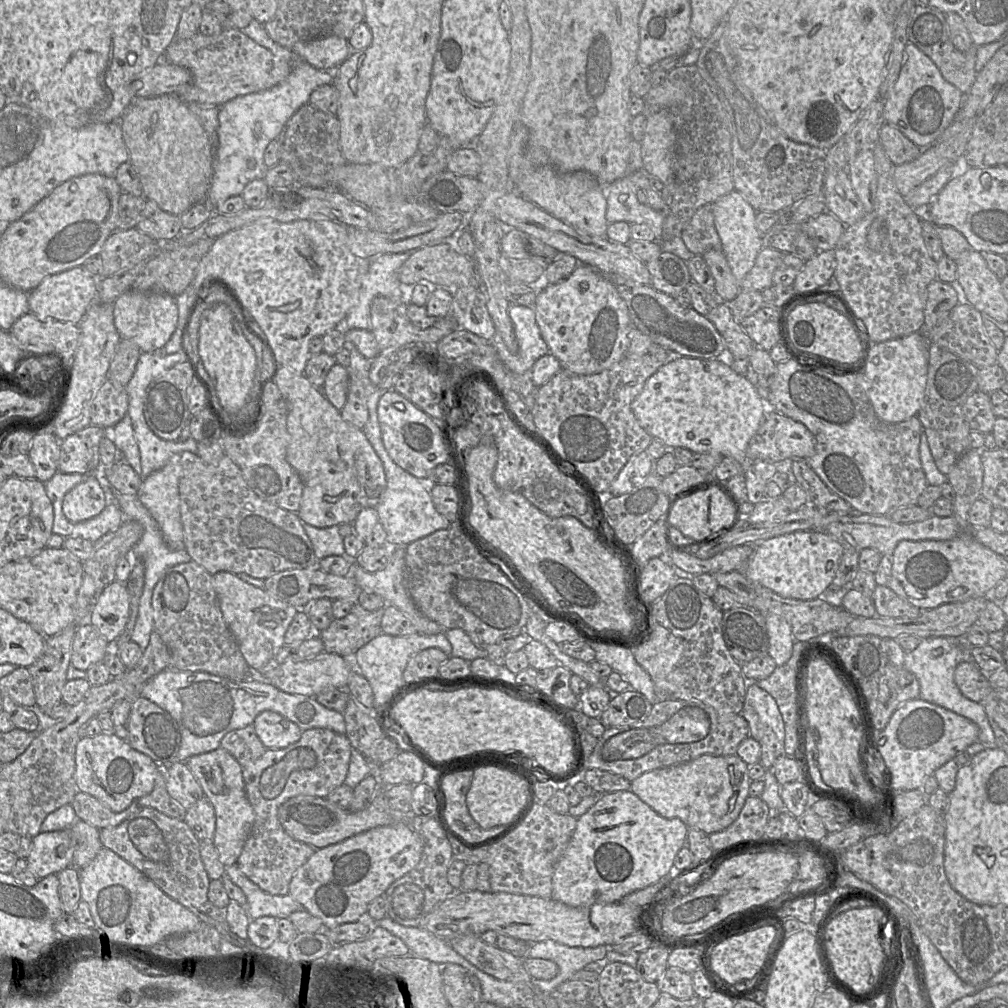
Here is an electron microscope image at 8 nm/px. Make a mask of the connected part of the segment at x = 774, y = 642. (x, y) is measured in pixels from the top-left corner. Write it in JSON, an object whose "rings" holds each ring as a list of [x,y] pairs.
{"rings":[[[759,612],[765,619],[769,639],[768,654],[777,666],[784,665],[791,657],[793,645],[797,641],[791,627],[780,615],[772,612]]]}

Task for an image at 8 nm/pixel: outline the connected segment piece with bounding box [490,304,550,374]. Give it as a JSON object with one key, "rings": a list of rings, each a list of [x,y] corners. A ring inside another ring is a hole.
{"rings":[[[510,304],[509,316],[518,342],[518,351],[511,353],[496,334],[490,341],[504,366],[515,374],[530,372],[535,361],[549,354],[549,347],[536,323],[534,307]]]}

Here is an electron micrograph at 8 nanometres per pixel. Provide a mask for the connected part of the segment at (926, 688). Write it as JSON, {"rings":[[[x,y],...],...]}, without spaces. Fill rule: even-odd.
{"rings":[[[929,637],[921,640],[920,644],[911,652],[906,652],[904,657],[904,668],[913,673],[920,685],[920,699],[941,706],[960,716],[963,716],[974,722],[979,728],[978,739],[975,743],[966,748],[965,751],[970,756],[974,756],[984,749],[997,748],[994,732],[989,724],[985,710],[980,703],[974,702],[966,698],[957,687],[954,681],[954,671],[957,665],[961,662],[972,660],[970,657],[970,646],[964,642],[964,638],[949,638],[949,637]]]}

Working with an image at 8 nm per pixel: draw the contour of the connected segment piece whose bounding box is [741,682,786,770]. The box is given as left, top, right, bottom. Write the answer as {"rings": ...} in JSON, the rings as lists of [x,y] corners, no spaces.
{"rings":[[[749,682],[741,715],[749,725],[749,736],[761,746],[760,763],[765,770],[771,769],[780,756],[786,755],[784,721],[775,699],[756,682]]]}

